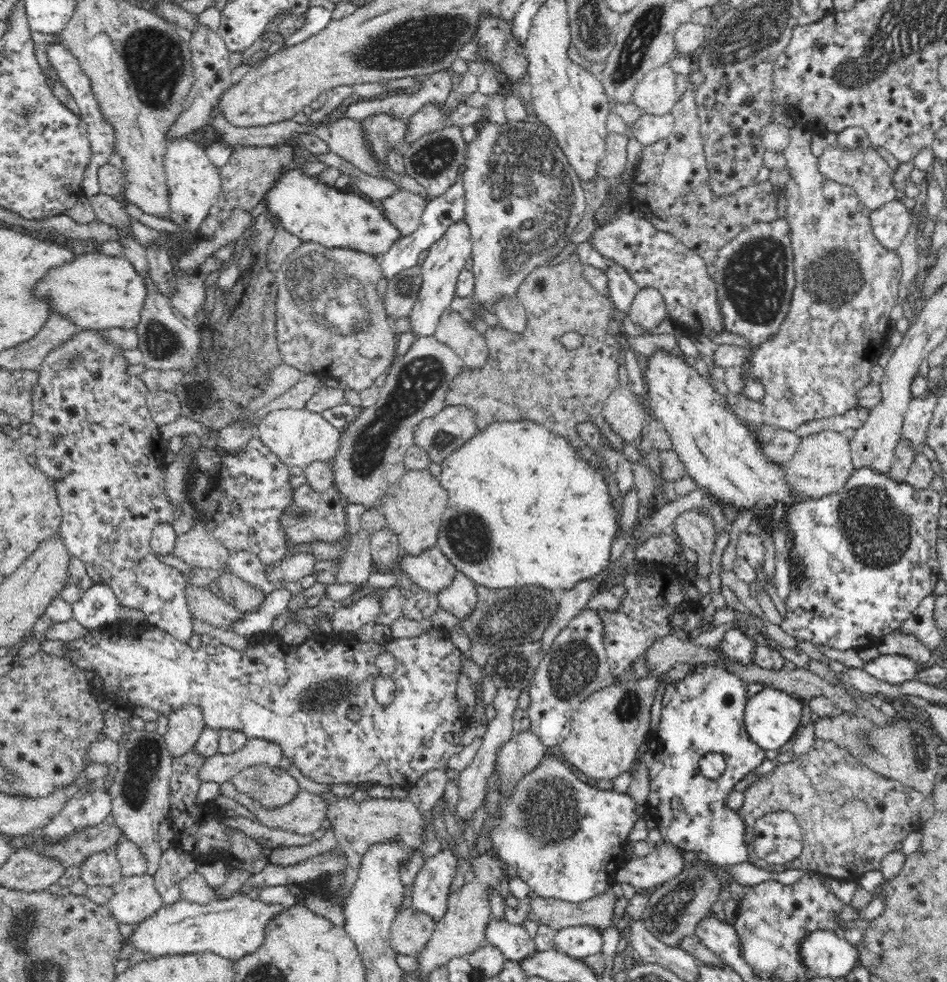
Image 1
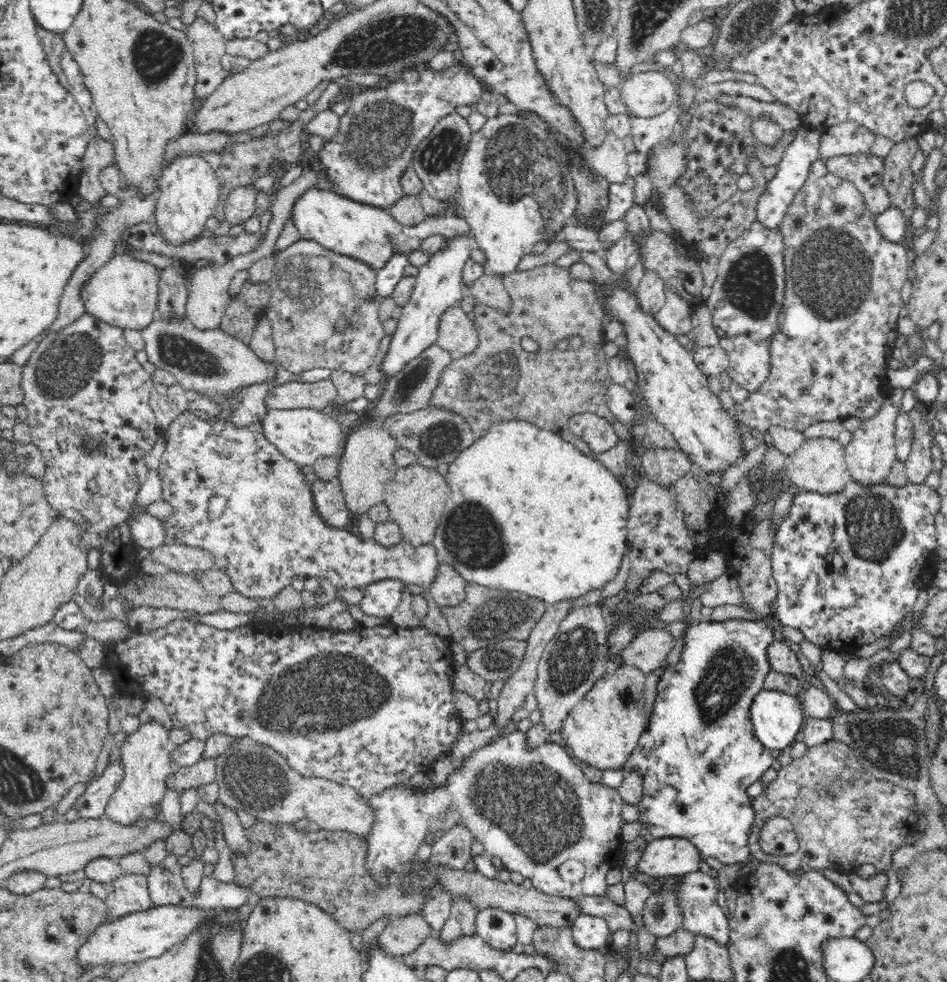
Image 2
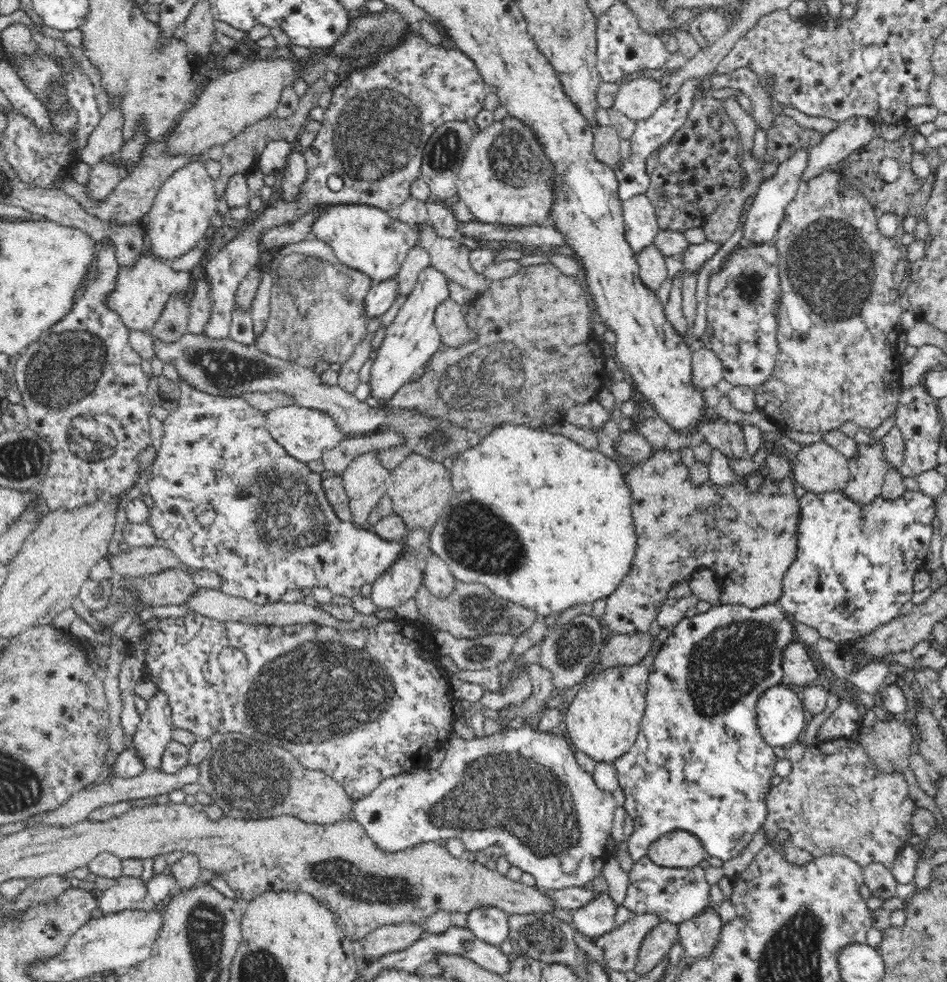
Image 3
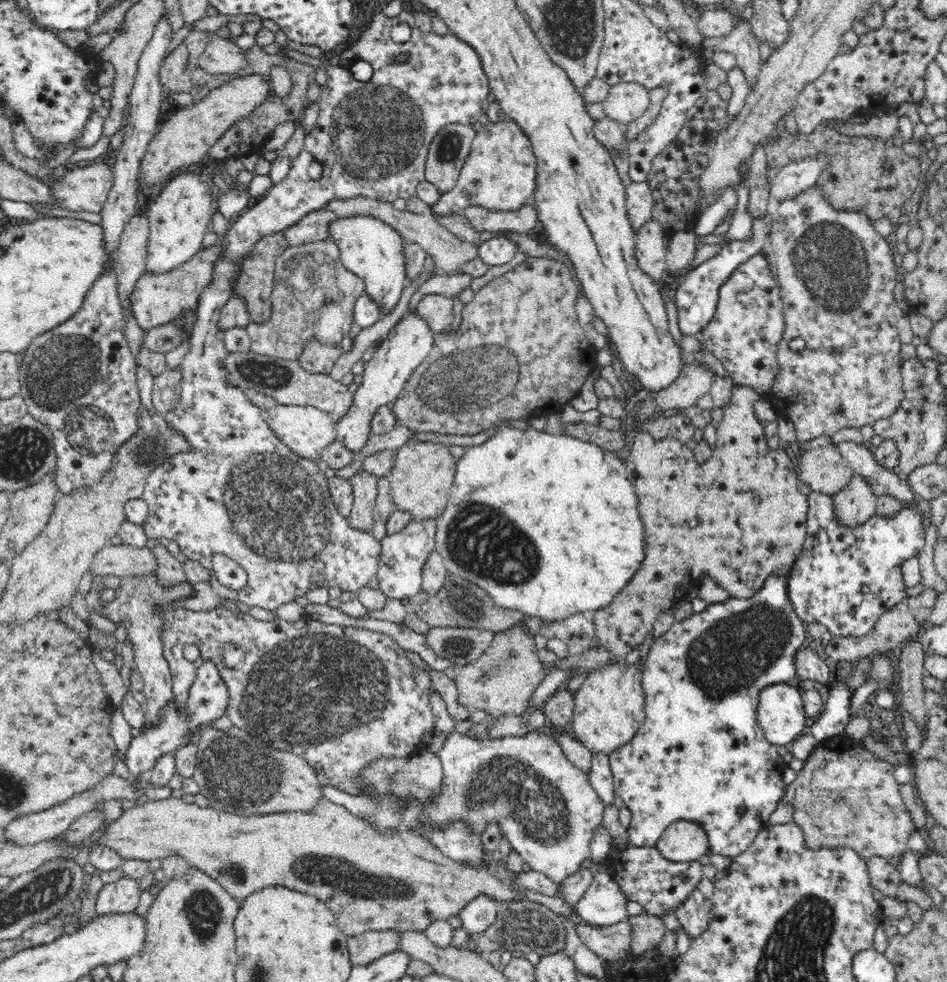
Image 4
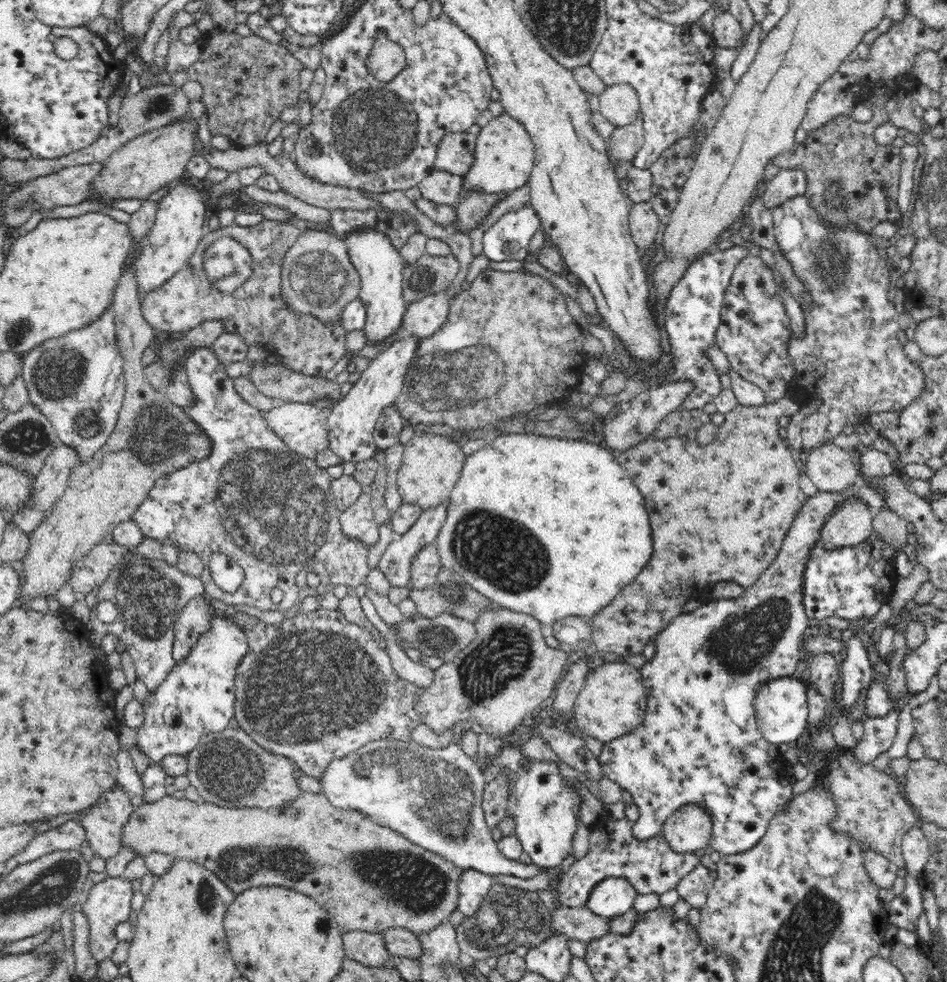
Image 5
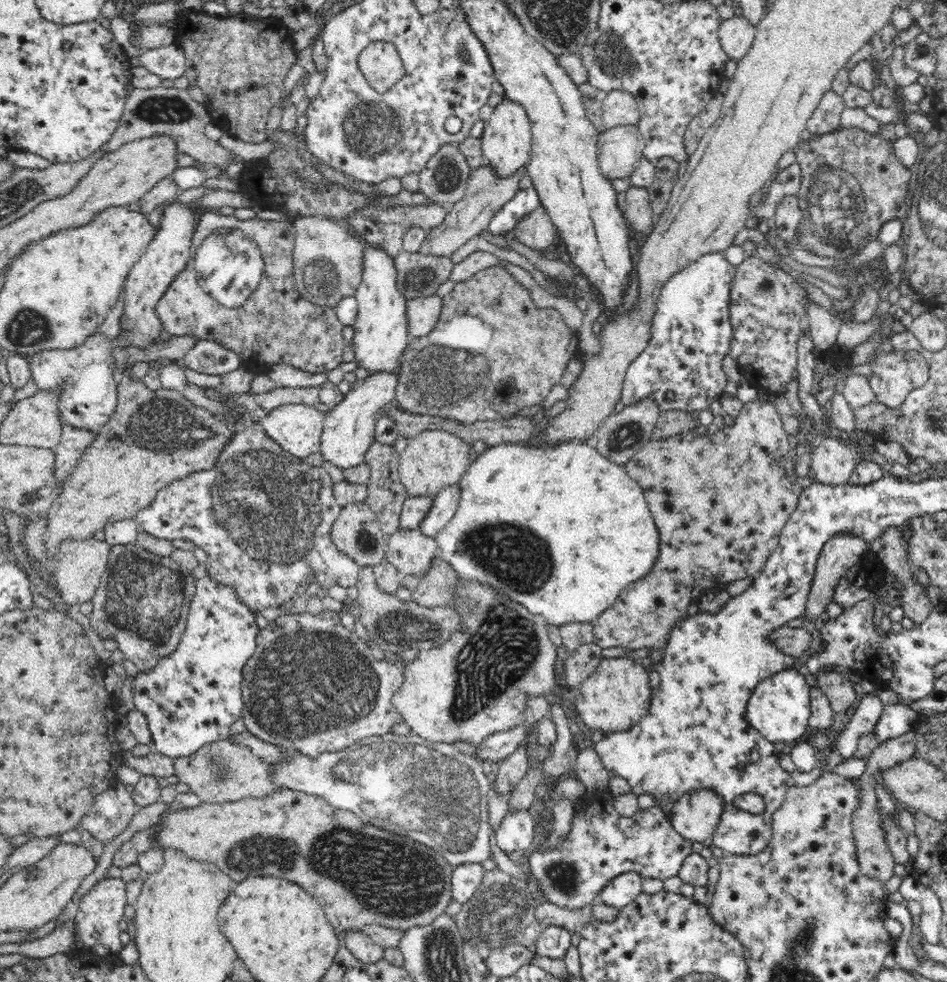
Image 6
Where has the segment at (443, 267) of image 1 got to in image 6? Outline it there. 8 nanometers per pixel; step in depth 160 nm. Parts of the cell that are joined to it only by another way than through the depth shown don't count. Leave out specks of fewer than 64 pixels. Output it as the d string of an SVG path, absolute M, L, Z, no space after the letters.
M380 370L351 384L339 404L325 416L320 452L325 460L342 469L365 462L365 454L375 441L376 418L382 413L384 406L394 403L398 381L396 372Z

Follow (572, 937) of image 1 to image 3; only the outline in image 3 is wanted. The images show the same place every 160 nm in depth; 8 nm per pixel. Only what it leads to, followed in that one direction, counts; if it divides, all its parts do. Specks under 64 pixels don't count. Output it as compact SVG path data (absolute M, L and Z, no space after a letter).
M608 893L600 894L590 904L572 912L575 930L594 940L614 929L617 908Z

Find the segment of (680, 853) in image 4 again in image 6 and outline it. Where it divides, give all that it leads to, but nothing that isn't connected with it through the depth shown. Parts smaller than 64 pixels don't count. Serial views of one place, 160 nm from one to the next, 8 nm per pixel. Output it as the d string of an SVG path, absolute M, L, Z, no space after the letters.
M708 789L683 794L669 812L670 823L682 838L709 843L722 814L722 799Z

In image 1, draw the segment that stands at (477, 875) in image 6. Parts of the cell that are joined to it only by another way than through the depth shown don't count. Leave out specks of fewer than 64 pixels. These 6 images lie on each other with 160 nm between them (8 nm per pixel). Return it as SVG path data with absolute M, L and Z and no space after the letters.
M504 919L490 921L486 939L498 948L506 959L522 962L538 952L534 938L528 935L522 925L509 923Z

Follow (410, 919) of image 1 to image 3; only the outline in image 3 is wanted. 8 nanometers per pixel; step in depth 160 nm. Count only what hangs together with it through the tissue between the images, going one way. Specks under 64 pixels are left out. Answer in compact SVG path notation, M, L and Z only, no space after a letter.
M402 922L384 925L367 934L358 947L370 958L379 958L408 948L421 938L423 931L422 923Z

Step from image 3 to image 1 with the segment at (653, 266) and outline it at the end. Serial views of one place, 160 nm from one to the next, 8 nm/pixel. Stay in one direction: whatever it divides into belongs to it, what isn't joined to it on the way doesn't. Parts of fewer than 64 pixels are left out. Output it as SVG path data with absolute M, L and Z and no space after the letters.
M643 288L634 297L628 318L634 325L640 325L643 334L653 334L667 314L667 306L660 292L656 288Z

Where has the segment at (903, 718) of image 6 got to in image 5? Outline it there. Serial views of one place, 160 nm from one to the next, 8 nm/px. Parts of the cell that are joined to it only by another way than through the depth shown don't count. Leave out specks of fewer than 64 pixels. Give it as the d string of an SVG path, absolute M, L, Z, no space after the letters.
M898 711L883 717L869 717L863 721L864 739L852 750L859 762L872 762L882 752L890 750L897 736Z

